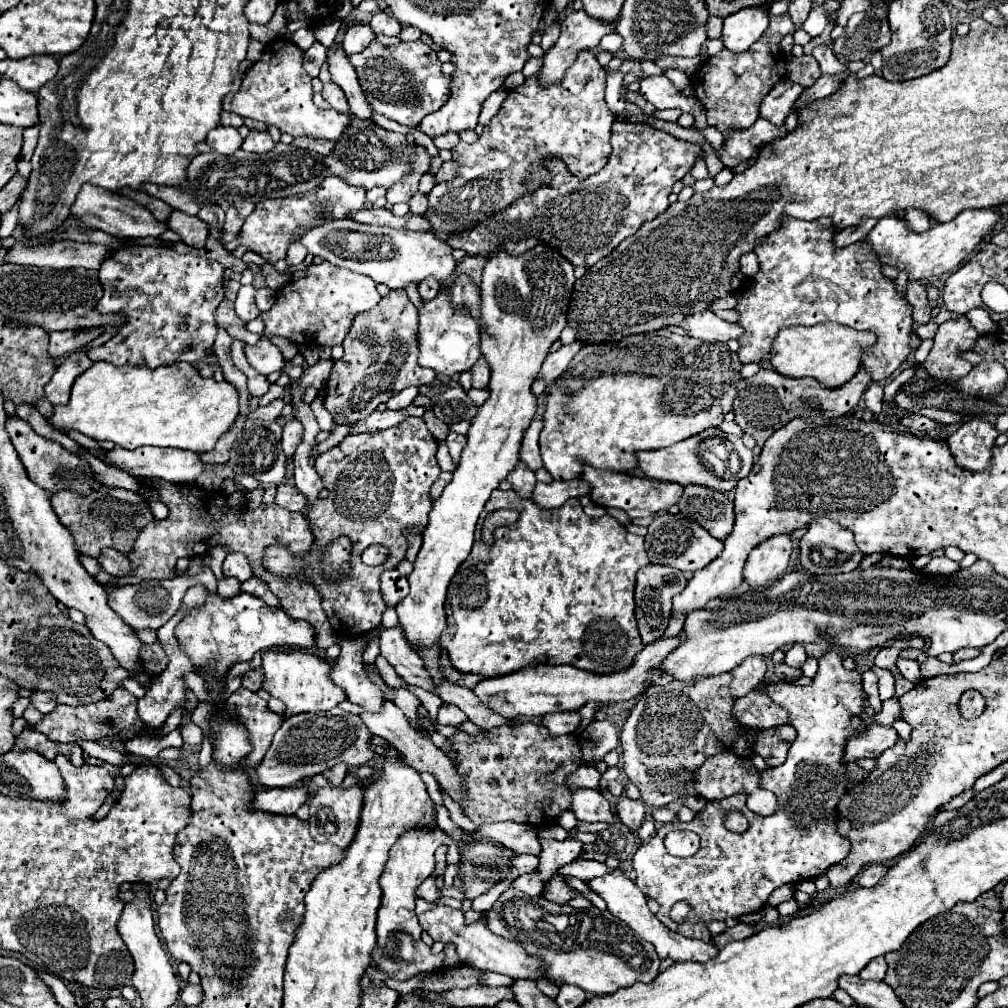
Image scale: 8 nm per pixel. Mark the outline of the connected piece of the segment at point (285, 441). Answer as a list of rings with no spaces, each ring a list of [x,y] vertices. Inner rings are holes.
[[[288,421],[282,431],[282,451],[286,457],[292,457],[296,451],[296,445],[302,441],[302,423],[300,421]]]

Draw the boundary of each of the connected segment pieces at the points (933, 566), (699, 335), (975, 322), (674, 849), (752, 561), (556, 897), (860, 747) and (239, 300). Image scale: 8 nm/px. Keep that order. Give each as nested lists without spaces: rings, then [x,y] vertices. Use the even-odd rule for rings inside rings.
[[[940,555],[940,557],[934,557],[924,569],[924,573],[932,573],[932,575],[950,575],[950,573],[956,573],[960,569],[960,565],[952,559],[948,559],[946,555]]]
[[[712,311],[690,313],[684,317],[680,327],[686,329],[690,337],[696,337],[696,339],[708,341],[708,343],[716,343],[716,341],[724,343],[724,341],[736,339],[738,335],[742,335],[742,329],[738,329],[736,323],[722,321]]]
[[[972,309],[968,311],[968,321],[972,323],[972,327],[982,335],[982,333],[992,333],[998,329],[998,325],[988,317],[988,313],[984,309]]]
[[[670,831],[670,855],[690,857],[696,853],[700,841],[690,831]]]
[[[790,533],[774,535],[752,549],[744,569],[744,579],[750,583],[752,591],[766,589],[784,575],[792,549]]]
[[[554,875],[546,883],[546,889],[544,889],[542,897],[546,897],[552,903],[566,905],[570,899],[574,899],[574,893],[572,893],[572,887],[566,883],[566,877],[564,875]]]
[[[868,725],[866,733],[860,737],[852,737],[846,745],[844,761],[854,763],[858,759],[870,757],[876,759],[880,757],[886,749],[894,747],[898,741],[898,733],[892,727],[882,727],[882,725]]]
[[[252,285],[240,287],[238,297],[236,297],[236,315],[240,317],[242,323],[248,323],[260,315],[260,309],[254,303],[254,287]]]

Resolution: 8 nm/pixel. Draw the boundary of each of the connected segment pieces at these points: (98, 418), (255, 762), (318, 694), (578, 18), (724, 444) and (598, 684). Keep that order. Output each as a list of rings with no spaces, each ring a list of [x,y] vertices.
[[[94,363],[86,373],[82,373],[70,395],[70,403],[64,407],[54,407],[54,415],[48,421],[58,431],[76,429],[90,435],[96,441],[112,441],[124,449],[136,449],[142,445],[154,447],[174,447],[194,453],[212,451],[216,441],[224,431],[230,429],[234,419],[240,415],[238,391],[228,381],[214,381],[212,377],[202,377],[198,369],[190,363],[172,363],[158,369],[142,367],[114,367],[110,363]]]
[[[238,689],[236,693],[232,693],[226,701],[222,715],[236,717],[246,725],[254,751],[242,761],[242,767],[258,767],[284,717],[272,713],[268,709],[268,703],[258,693],[250,693],[248,689]]]
[[[296,649],[290,653],[284,651],[266,651],[262,655],[264,683],[262,687],[276,699],[286,703],[286,717],[308,713],[308,711],[328,711],[346,699],[342,687],[330,679],[330,663],[322,657],[316,657],[308,651]]]
[[[574,11],[566,15],[556,45],[544,55],[544,65],[538,73],[542,85],[558,83],[564,71],[574,63],[576,53],[584,49],[596,49],[600,39],[608,33],[616,33],[616,21],[608,23],[594,19],[586,11]]]
[[[718,427],[692,435],[666,449],[638,453],[638,467],[648,479],[670,481],[682,487],[702,485],[702,487],[718,489],[718,491],[732,491],[738,485],[738,481],[750,473],[752,463],[754,463],[754,455],[750,449],[744,447],[742,439],[728,435],[720,431]]]
[[[668,637],[664,641],[656,641],[652,645],[646,645],[634,665],[626,669],[626,673],[612,673],[612,675],[602,675],[596,677],[594,673],[586,673],[582,669],[574,669],[572,665],[558,665],[558,667],[548,667],[548,665],[538,665],[530,669],[522,669],[518,673],[506,675],[506,677],[492,677],[492,679],[482,679],[472,691],[474,695],[492,709],[494,713],[506,717],[506,719],[516,719],[518,715],[532,717],[532,715],[546,715],[546,713],[556,713],[556,711],[578,711],[586,701],[626,701],[632,697],[638,697],[646,687],[654,685],[662,675],[662,663],[666,659],[666,653],[672,653],[678,645],[678,637]]]

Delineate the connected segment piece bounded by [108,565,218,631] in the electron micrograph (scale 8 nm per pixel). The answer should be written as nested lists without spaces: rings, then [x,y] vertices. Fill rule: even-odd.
[[[206,565],[202,571],[204,573],[202,575],[196,575],[196,577],[174,577],[174,579],[162,579],[162,581],[140,581],[136,585],[126,585],[126,587],[112,589],[108,593],[108,603],[122,617],[122,621],[126,625],[130,625],[134,631],[142,631],[142,629],[158,631],[180,609],[182,597],[184,597],[184,593],[190,587],[202,583],[210,591],[216,591],[216,583],[218,581],[216,581],[212,569]]]

